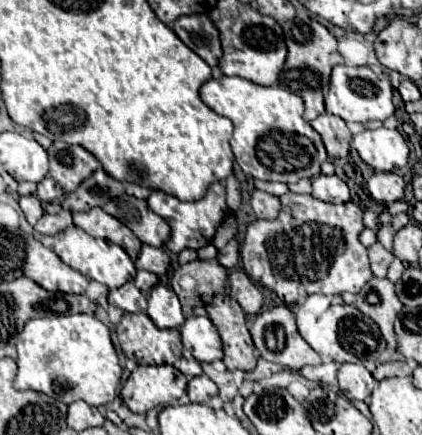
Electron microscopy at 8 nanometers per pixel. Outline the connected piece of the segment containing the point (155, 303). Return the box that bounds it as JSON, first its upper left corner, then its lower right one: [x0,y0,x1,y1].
[146,283,184,329]

